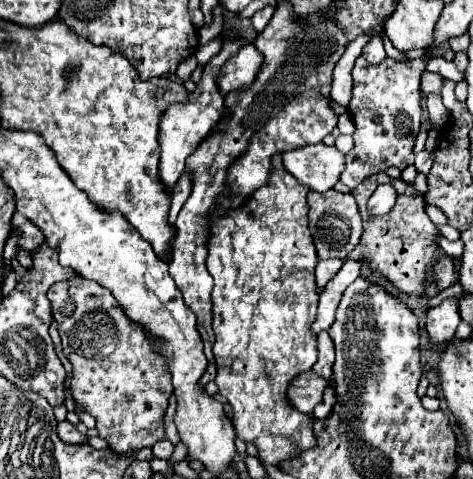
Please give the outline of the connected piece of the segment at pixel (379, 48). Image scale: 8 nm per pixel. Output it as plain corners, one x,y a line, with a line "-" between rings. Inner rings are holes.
374,36
362,50
362,56
370,62
370,64
380,64
384,58
386,58
386,52
384,52
384,46
382,46
382,38
380,36

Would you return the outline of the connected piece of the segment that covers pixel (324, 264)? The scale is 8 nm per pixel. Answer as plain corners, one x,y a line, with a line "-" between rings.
328,258
328,260
320,260
316,266
316,282
318,288
324,288
326,282
342,268
344,260
342,258

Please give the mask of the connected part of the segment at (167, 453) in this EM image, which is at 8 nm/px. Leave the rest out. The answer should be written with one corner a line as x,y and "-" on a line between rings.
162,440
162,442
156,442
156,444
152,446
154,456
156,456
156,458
164,458
164,460
168,460
168,458
172,456
172,450
174,450
174,446
172,446
170,440

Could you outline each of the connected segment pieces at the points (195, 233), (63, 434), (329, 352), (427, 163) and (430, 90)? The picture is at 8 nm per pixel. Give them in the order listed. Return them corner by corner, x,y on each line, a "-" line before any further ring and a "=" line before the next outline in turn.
282,2
276,6
276,12
264,32
260,32
254,40
254,46
264,54
264,68
260,68
260,76
256,76
254,84
248,90
232,92
224,96
224,104
228,110
226,120
220,124
220,130
214,136
208,136
196,152
186,160
186,174
192,182
192,192
182,206
176,228
178,236
174,240
174,252
170,260
170,276
180,288
184,302
198,318
198,332
204,340
204,354
208,362
214,362
212,354
212,276
206,270
206,242
208,242
208,212
212,210
216,198
222,194
224,180
230,168
230,162
240,156
250,138
278,112
292,102
304,90
318,90
322,96
330,96
332,70
340,56
348,46
346,32
336,28
336,22
328,20
324,12
314,12
306,18
298,18
292,10
290,2
=
64,420
64,422
58,424
58,436
60,436
62,442
66,442
66,444
84,444
84,442
88,440
88,438
82,436
82,434
76,430
76,426
72,426
68,420
=
326,330
318,334
318,362
314,372
324,376
326,380
332,376
332,366
334,366
334,342
=
426,150
418,152
418,154
416,154
416,162
414,162
414,166
416,166
418,172
424,172
424,174
430,172
430,168
432,168
432,154
426,152
=
424,72
422,76
422,92
424,94
440,94
444,86
444,78
436,72

